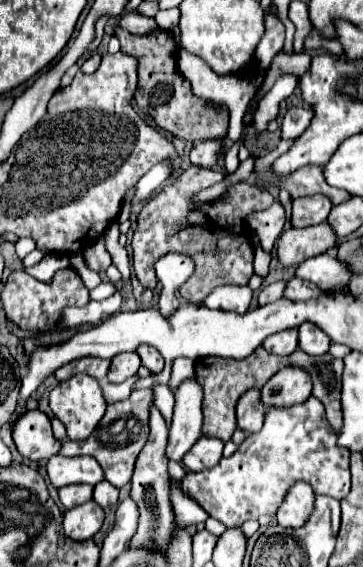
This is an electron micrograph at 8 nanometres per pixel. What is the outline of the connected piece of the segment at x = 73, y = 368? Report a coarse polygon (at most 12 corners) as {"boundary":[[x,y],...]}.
{"boundary":[[96,356],[72,360],[54,372],[58,382],[72,374],[104,380],[110,360]]}

